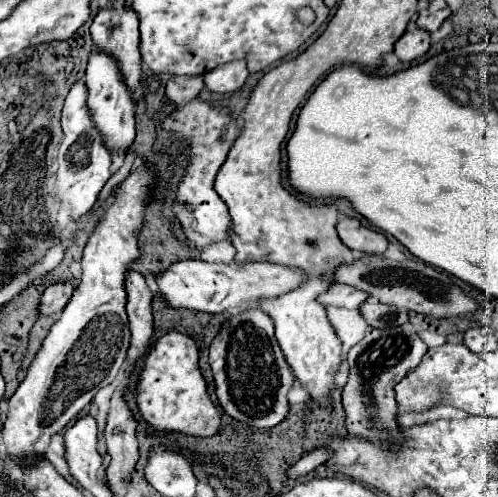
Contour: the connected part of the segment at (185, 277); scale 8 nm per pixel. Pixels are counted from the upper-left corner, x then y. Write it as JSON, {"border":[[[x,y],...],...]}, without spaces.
{"border":[[[179,260],[173,262],[167,270],[163,270],[157,282],[157,294],[171,308],[187,308],[207,314],[221,314],[229,308],[237,308],[243,302],[259,304],[265,298],[279,298],[301,286],[307,274],[301,268],[289,268],[273,262],[231,262],[231,264],[215,264],[205,260]]]}

